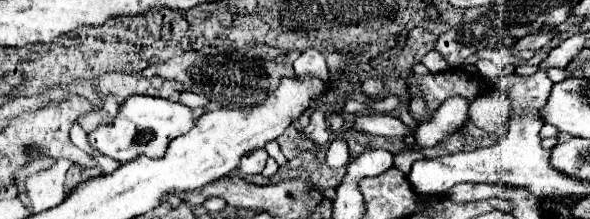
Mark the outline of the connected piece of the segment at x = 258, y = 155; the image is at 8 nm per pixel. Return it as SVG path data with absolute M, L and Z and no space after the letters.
M254 150L254 152L250 152L250 154L246 154L246 156L242 158L238 170L240 170L242 174L252 174L252 176L254 176L254 174L260 174L262 168L264 168L264 164L266 164L266 160L268 160L266 150Z

